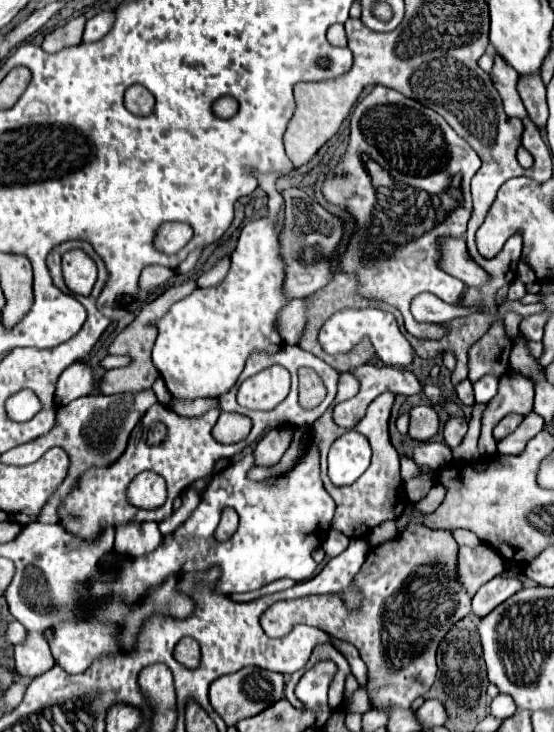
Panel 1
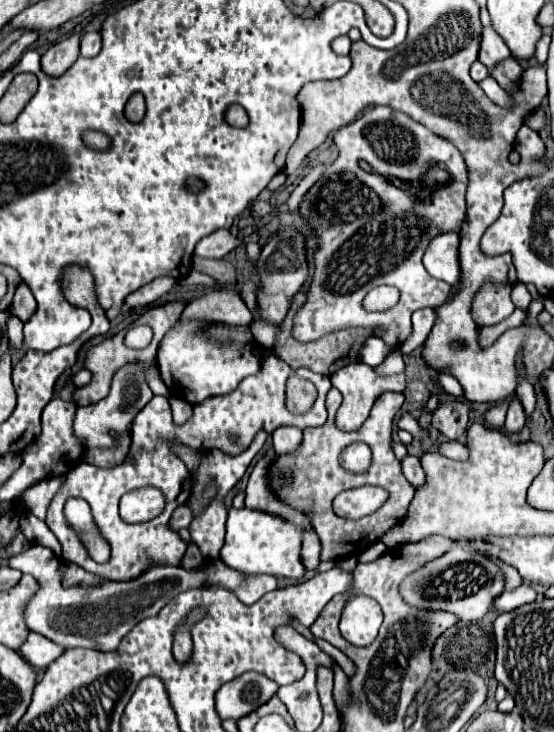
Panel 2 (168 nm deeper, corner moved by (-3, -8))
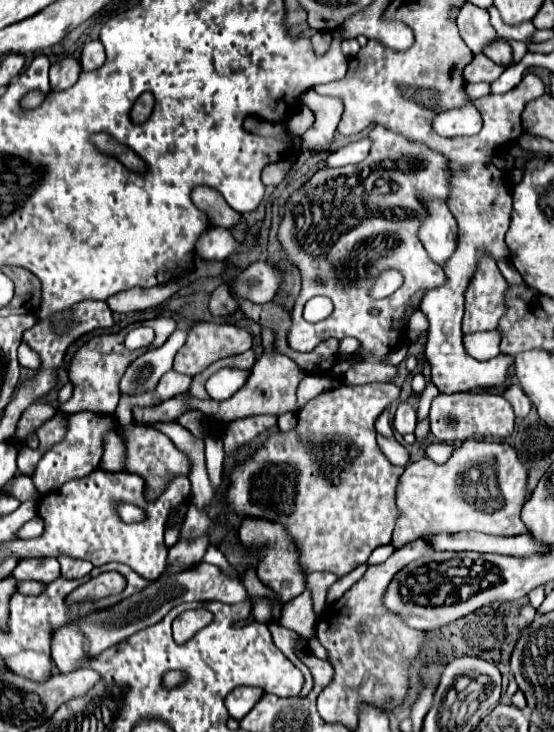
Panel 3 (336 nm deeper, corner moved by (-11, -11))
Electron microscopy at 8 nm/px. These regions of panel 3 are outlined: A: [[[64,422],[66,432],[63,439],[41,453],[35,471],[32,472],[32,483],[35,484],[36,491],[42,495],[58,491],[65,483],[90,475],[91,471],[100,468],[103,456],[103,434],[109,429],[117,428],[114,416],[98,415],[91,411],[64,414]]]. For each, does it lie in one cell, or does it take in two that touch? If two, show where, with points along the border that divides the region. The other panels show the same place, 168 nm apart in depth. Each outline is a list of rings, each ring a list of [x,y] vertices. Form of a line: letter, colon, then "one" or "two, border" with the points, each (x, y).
A: one

